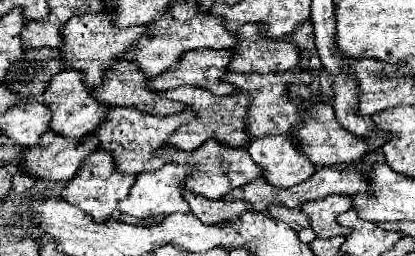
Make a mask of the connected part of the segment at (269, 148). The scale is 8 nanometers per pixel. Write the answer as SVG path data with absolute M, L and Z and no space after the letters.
M290 134L254 138L248 152L252 160L262 166L264 178L278 188L300 184L316 172L316 164L308 160L300 144Z

